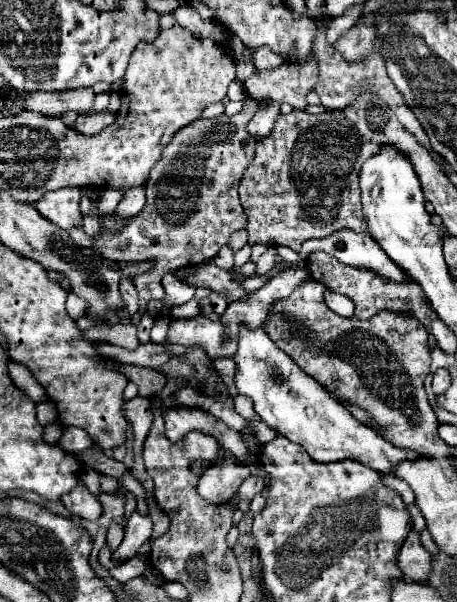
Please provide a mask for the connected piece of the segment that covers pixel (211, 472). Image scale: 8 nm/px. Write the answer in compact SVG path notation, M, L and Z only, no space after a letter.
M224 458L222 462L206 468L206 472L200 476L198 482L198 494L210 502L210 504L220 504L230 500L240 484L250 476L250 472L230 472L232 468L244 468L246 464L238 464L234 458Z

